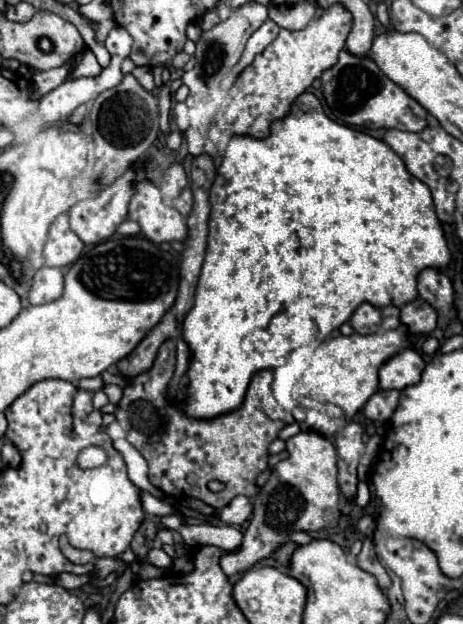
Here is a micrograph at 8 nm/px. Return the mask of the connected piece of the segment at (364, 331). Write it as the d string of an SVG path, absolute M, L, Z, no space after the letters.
M363 303L351 315L349 323L351 323L351 327L353 327L355 333L359 333L359 335L371 335L371 333L377 333L379 327L381 327L381 313L373 305Z

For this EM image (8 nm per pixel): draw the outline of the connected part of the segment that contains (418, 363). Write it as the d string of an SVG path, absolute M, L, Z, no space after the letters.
M411 347L399 351L383 367L379 369L379 387L381 389L403 389L419 383L419 375L423 373L423 359Z

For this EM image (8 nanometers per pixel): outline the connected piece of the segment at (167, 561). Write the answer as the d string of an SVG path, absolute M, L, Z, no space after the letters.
M151 549L147 555L147 561L159 569L167 569L171 567L171 557L167 553L163 553L161 549Z

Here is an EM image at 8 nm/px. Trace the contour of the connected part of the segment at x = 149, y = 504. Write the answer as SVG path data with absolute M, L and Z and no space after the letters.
M141 493L141 503L143 503L143 509L151 515L157 515L157 517L165 517L165 515L173 515L177 509L167 503L167 501L161 501L157 497L153 497L151 493Z

